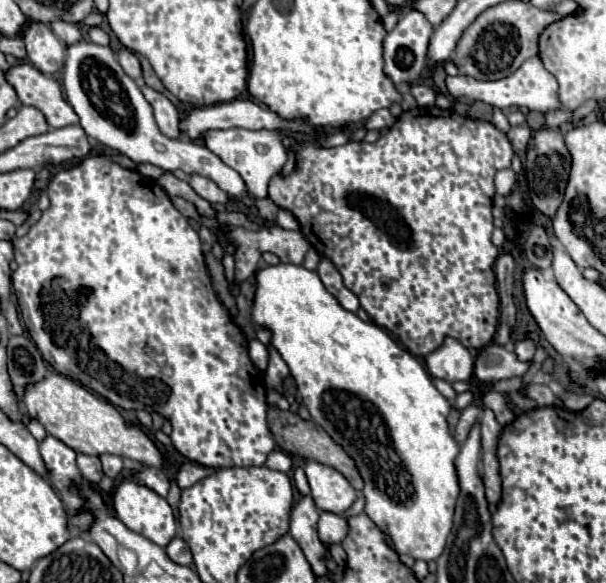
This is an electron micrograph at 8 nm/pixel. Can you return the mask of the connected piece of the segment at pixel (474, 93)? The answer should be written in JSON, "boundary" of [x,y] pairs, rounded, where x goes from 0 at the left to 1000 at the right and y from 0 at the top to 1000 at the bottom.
{"boundary":[[[876,98],[873,105],[866,105],[866,111],[860,111],[860,118],[853,118],[853,125],[827,136],[827,139],[781,139],[781,132],[767,132],[767,129],[738,129],[734,136],[738,156],[748,170],[777,170],[777,173],[797,173],[807,177],[814,184],[833,187],[833,184],[870,184],[876,190],[909,190],[909,187],[922,187],[926,177],[919,170],[919,136],[893,111],[889,98]]]}

